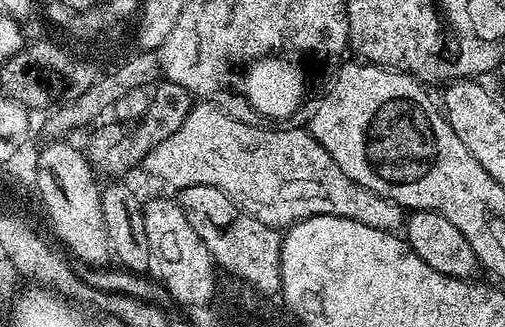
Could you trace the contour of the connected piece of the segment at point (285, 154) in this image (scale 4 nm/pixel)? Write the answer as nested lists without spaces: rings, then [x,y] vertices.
[[[198,103],[184,119],[178,131],[164,139],[147,155],[144,169],[154,177],[159,177],[166,185],[175,185],[178,191],[193,185],[216,187],[228,199],[232,199],[248,215],[260,219],[260,223],[275,227],[289,227],[305,217],[316,215],[336,215],[344,219],[352,219],[356,223],[364,223],[368,227],[398,231],[404,225],[404,210],[386,197],[368,191],[360,183],[348,179],[340,167],[336,167],[336,159],[316,143],[316,139],[302,127],[275,127],[262,129],[261,124],[249,125],[229,117],[223,109],[213,103]]]

